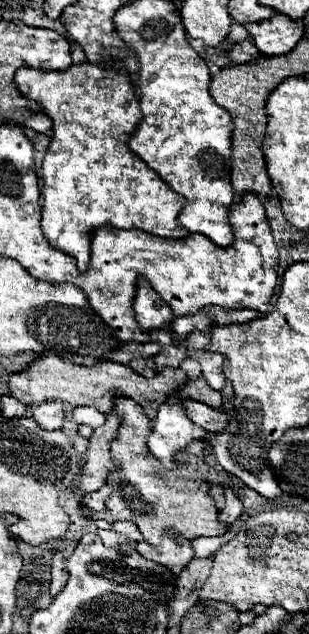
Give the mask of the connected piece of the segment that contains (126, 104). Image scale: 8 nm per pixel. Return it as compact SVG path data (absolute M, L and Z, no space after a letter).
M82 62L72 64L68 70L46 72L22 66L16 70L16 84L20 92L38 102L54 122L52 142L42 164L42 230L54 248L78 260L78 270L86 270L90 264L90 230L106 224L116 228L148 230L162 238L186 238L190 234L184 226L180 226L180 222L176 222L176 216L184 206L184 198L176 194L166 182L162 182L162 178L128 148L128 140L142 118L130 76L118 74L112 66L104 62Z

